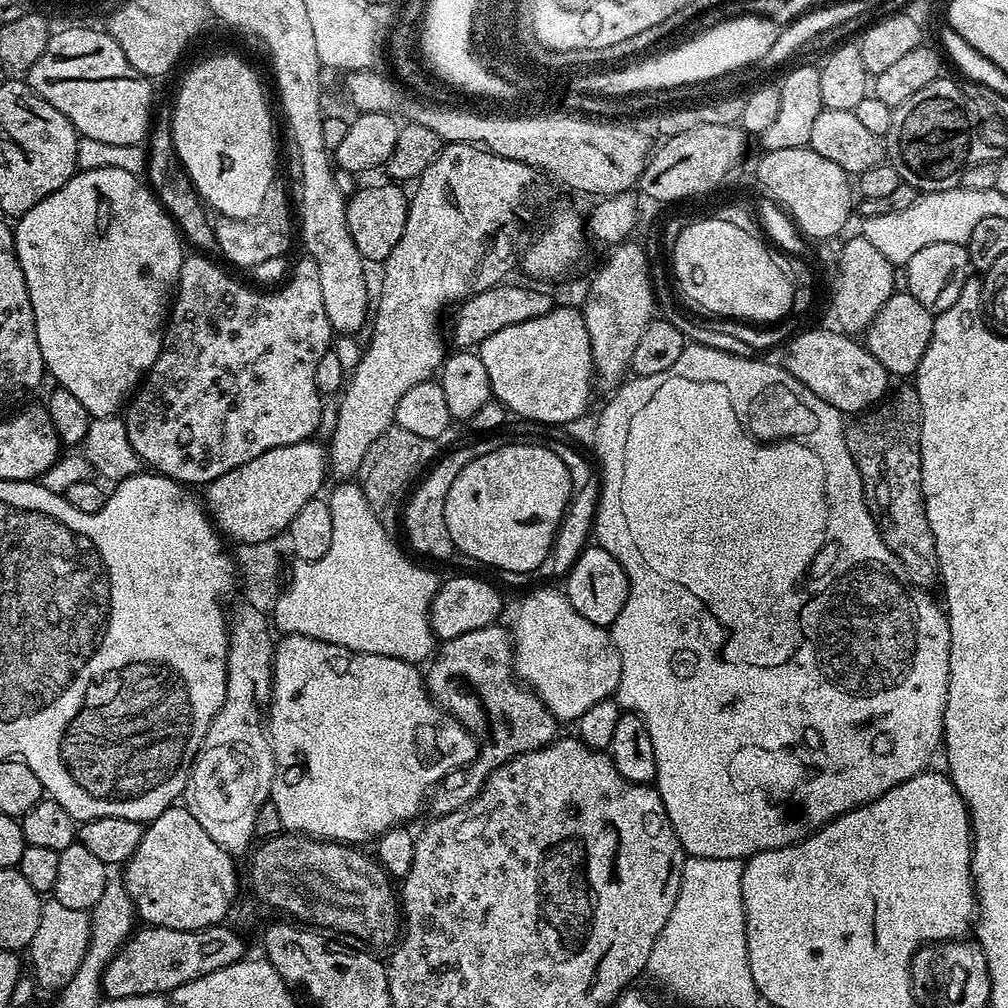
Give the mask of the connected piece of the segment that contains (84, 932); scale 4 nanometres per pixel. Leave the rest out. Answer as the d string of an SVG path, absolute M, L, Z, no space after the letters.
M54 898L41 903L38 927L28 947L35 974L33 977L41 989L44 987L53 989L52 991L59 990L75 974L85 956L90 938L90 925L91 919L87 913L63 906Z

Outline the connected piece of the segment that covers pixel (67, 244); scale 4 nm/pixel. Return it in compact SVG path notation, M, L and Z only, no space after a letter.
M85 168L77 171L76 175L71 176L58 190L54 190L54 194L42 198L42 202L38 202L38 206L31 208L25 216L19 217L14 224L14 235L18 262L26 278L30 306L34 310L38 346L42 350L47 375L53 376L59 387L70 390L70 394L74 394L74 398L82 402L89 417L115 417L125 407L129 397L137 391L138 385L160 356L160 347L164 344L166 321L170 315L170 293L180 281L180 271L186 255L180 229L165 212L155 192L137 173L117 168Z

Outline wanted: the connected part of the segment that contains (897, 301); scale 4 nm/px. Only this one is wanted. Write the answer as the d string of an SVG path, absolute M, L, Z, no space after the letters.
M893 291L886 306L882 306L872 325L863 333L862 344L893 377L911 377L922 362L922 354L926 354L926 346L930 346L933 319L934 313L926 310L909 291Z

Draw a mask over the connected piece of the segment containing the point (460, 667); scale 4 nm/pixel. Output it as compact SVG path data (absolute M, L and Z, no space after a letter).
M494 623L482 630L474 630L470 634L462 634L458 638L443 641L435 649L427 665L428 672L426 668L426 687L429 696L443 711L456 717L476 737L478 755L474 760L474 767L476 766L480 778L487 778L497 766L511 760L513 756L541 748L543 744L549 744L558 736L556 717L550 715L540 700L514 679L510 632L507 627L500 627L499 623Z

